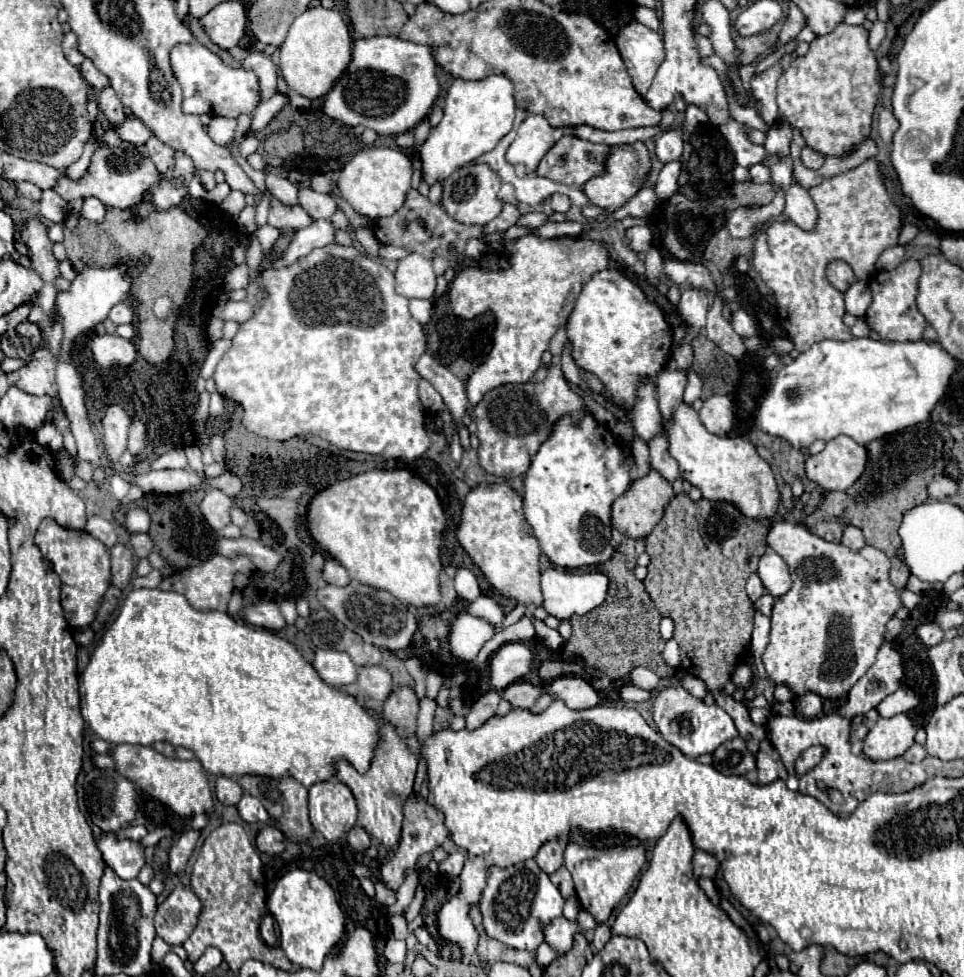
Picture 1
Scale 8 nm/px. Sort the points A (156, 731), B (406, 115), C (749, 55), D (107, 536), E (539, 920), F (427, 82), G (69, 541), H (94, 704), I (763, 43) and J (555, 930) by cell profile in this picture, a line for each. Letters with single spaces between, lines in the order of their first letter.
A H
B F
C I
D
E
G
J

